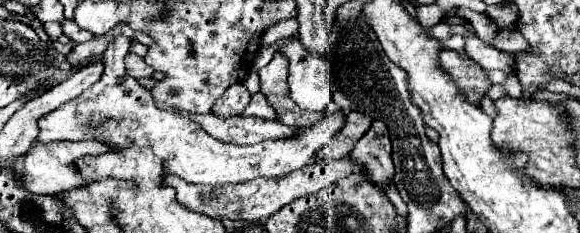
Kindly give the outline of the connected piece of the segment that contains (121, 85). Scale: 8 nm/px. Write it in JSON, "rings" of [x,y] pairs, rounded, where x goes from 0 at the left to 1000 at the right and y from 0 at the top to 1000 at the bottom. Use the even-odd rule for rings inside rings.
{"rings":[[[198,146],[195,180],[188,180],[184,215],[178,223],[181,309],[174,343],[129,429],[81,489],[81,506],[74,506],[74,532],[67,532],[67,609],[157,592],[212,627],[222,601],[233,601],[233,618],[264,627],[264,652],[271,678],[281,687],[288,747],[305,747],[309,764],[333,790],[378,798],[426,781],[447,755],[478,764],[498,747],[502,730],[516,730],[516,712],[536,695],[543,652],[553,644],[595,532],[595,489],[584,472],[533,549],[519,549],[512,584],[502,592],[457,601],[433,627],[381,609],[360,584],[343,532],[322,515],[319,498],[305,481],[281,481],[267,455],[260,395],[240,369],[233,335],[216,318],[216,232],[222,223],[222,189],[226,172],[219,155]],[[174,498],[181,498],[184,515],[174,524]]]}

